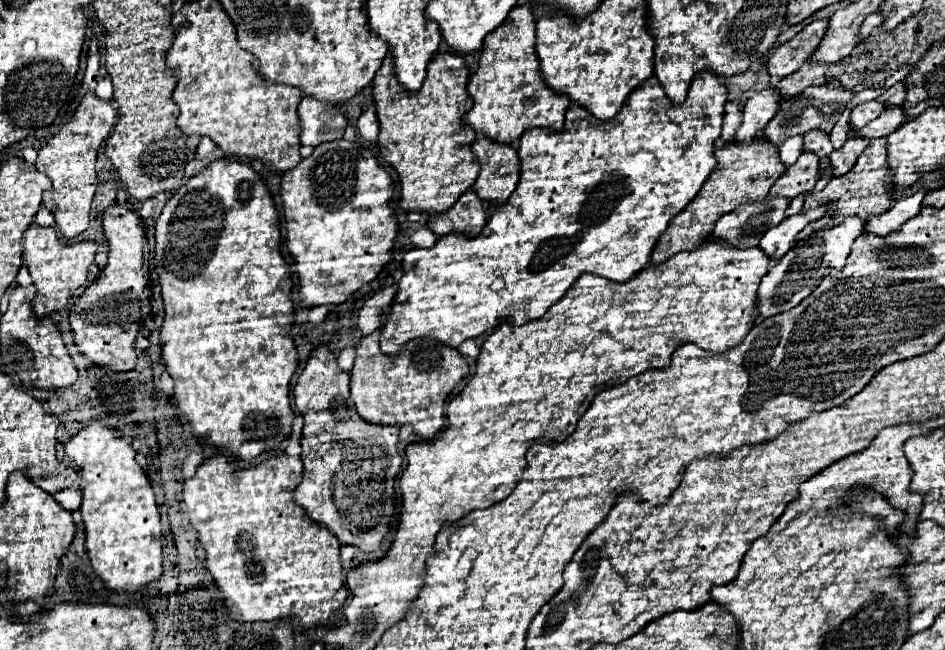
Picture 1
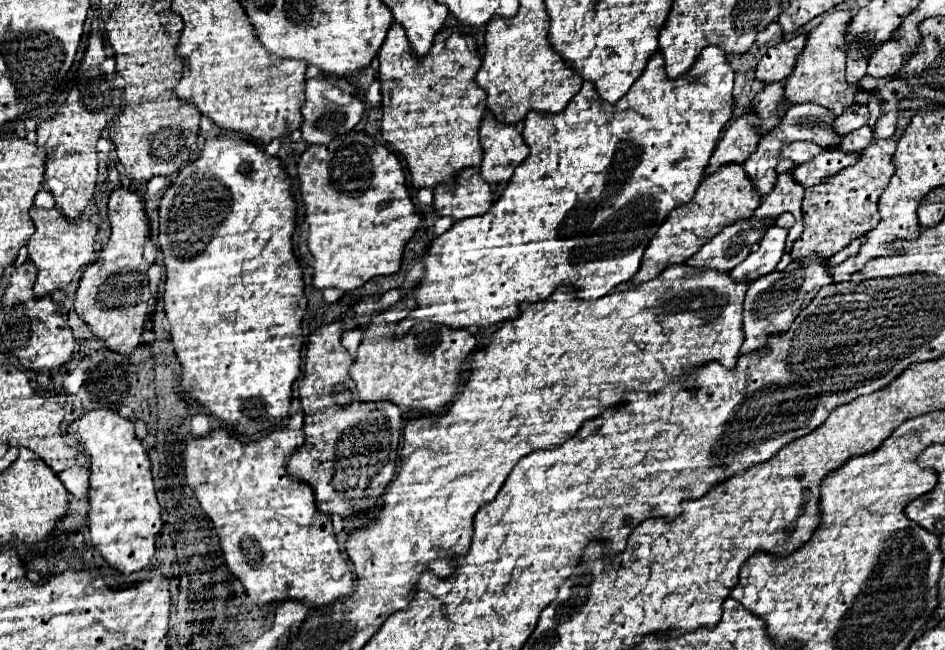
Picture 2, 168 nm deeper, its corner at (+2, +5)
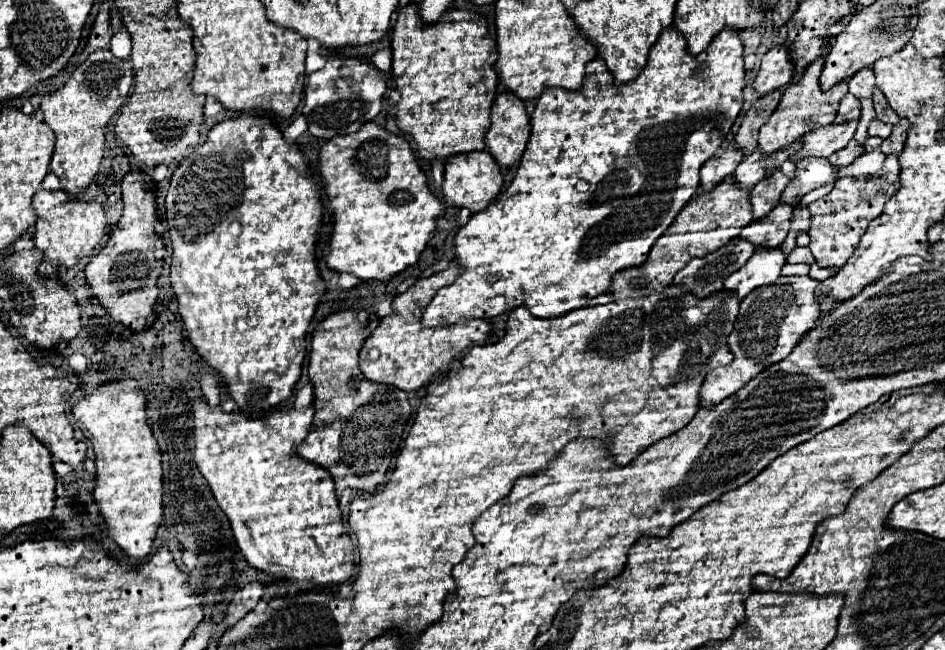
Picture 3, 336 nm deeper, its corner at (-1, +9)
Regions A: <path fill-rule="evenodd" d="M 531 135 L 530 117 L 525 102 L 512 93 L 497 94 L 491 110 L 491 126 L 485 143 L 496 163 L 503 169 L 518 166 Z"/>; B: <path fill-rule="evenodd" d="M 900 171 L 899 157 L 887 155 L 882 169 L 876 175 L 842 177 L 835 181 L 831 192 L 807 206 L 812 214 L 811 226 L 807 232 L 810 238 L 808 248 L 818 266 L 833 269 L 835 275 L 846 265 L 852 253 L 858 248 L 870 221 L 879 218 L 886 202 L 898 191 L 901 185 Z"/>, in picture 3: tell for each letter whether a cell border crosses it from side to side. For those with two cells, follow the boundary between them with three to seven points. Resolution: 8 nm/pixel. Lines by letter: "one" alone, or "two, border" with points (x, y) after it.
A: one
B: one

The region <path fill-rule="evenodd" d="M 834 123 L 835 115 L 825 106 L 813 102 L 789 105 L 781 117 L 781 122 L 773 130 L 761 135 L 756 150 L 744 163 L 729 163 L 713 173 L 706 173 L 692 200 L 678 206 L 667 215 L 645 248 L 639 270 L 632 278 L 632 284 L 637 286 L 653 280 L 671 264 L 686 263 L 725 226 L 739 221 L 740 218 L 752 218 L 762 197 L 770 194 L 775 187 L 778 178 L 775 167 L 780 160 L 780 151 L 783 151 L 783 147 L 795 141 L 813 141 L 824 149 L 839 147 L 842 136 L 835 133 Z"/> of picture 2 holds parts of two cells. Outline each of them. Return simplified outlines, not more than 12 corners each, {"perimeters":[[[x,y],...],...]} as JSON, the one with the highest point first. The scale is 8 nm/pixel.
{"perimeters":[[[813,102],[789,105],[743,163],[756,193],[778,178],[780,151],[795,141],[839,147],[835,115]],[[743,163],[706,173],[645,248],[637,286],[686,263],[762,197]]]}

